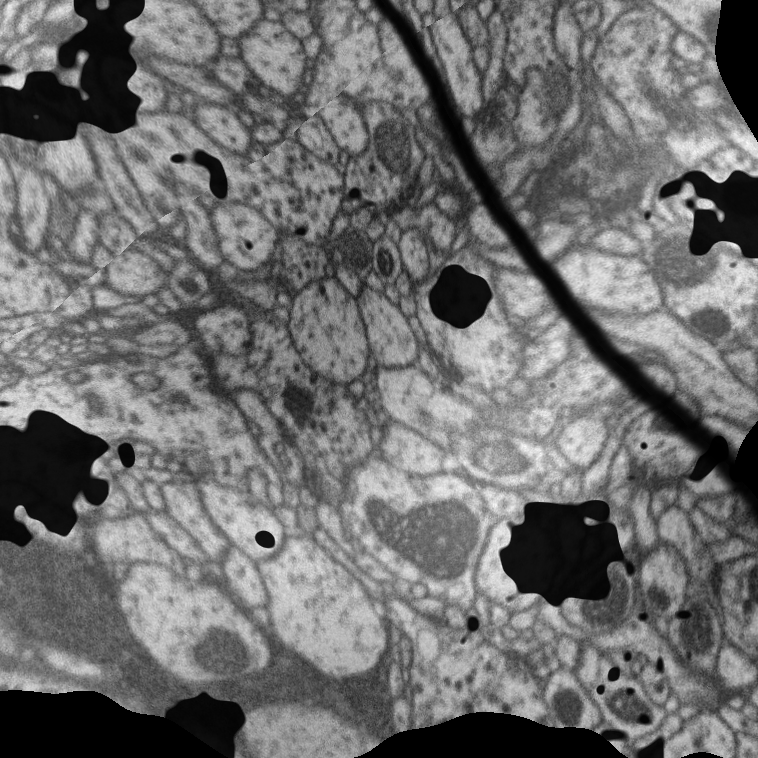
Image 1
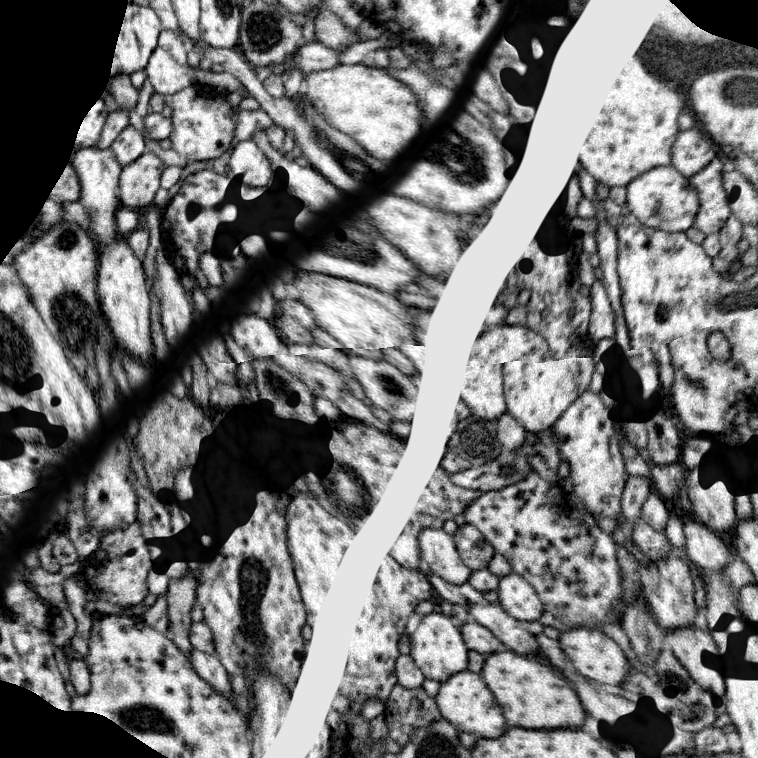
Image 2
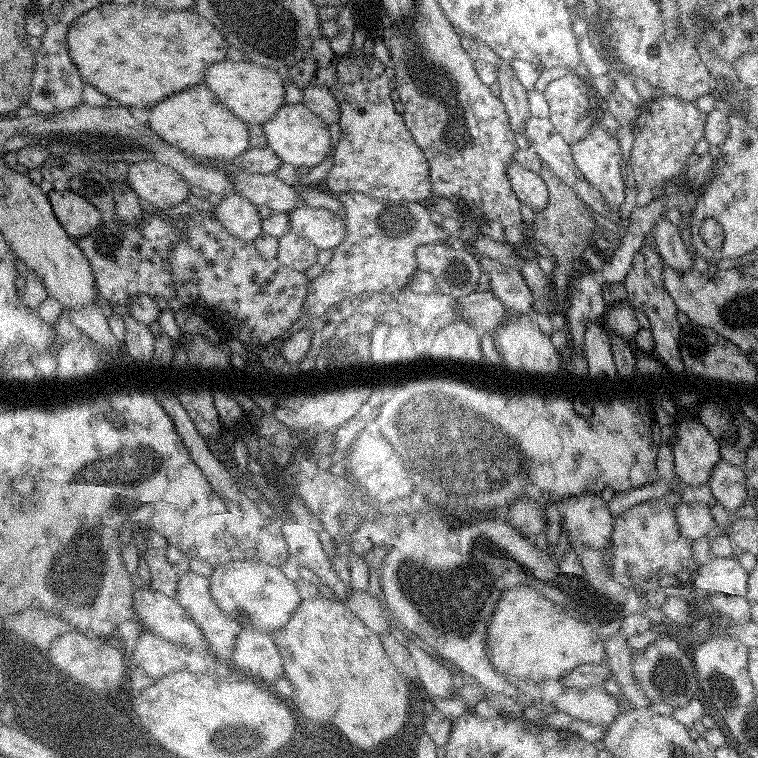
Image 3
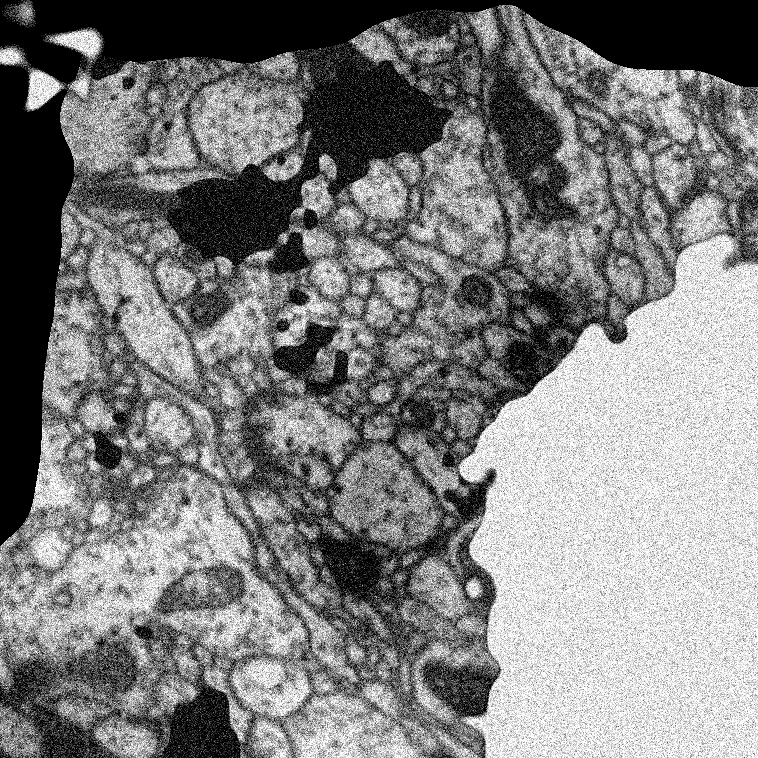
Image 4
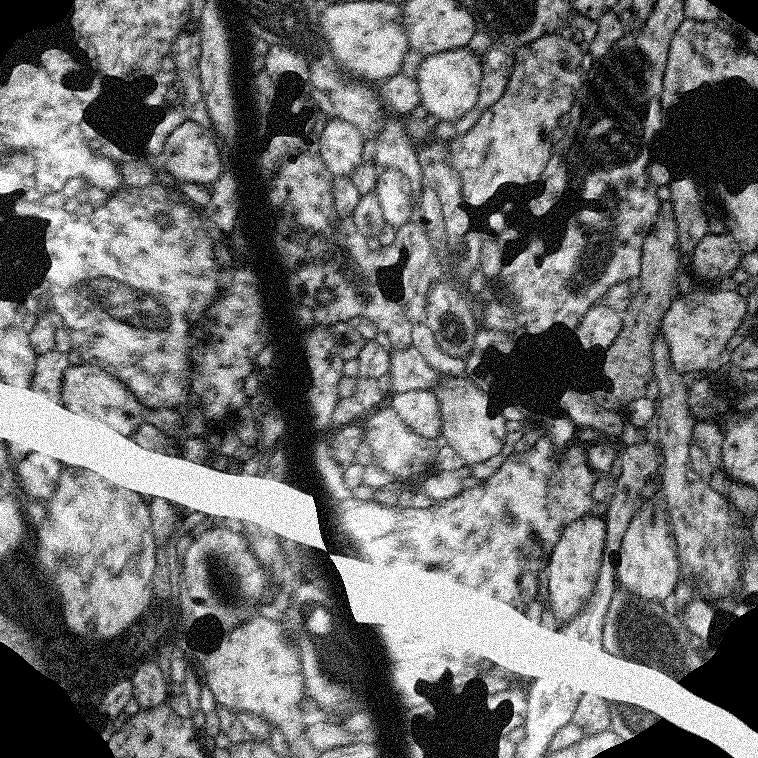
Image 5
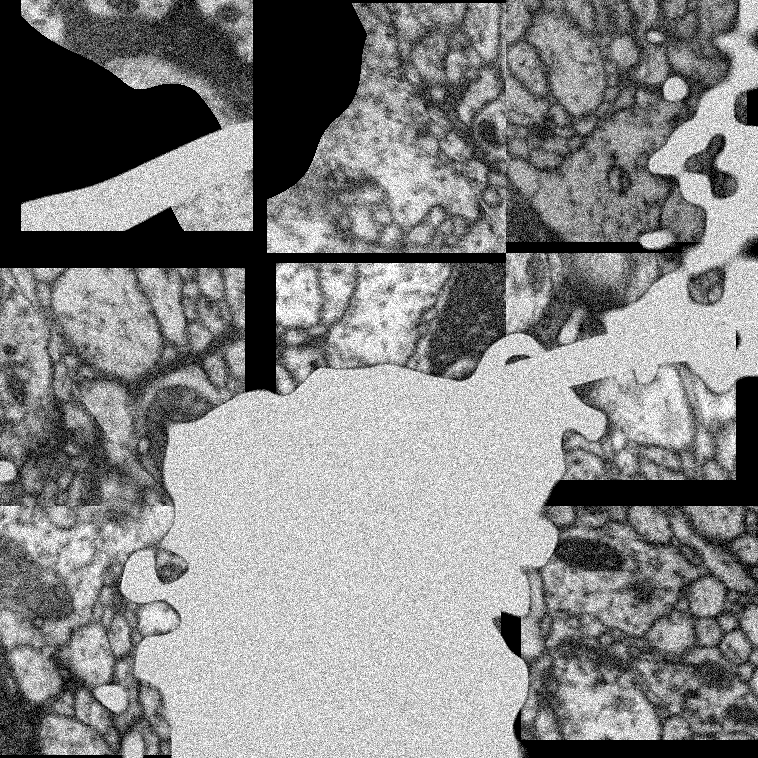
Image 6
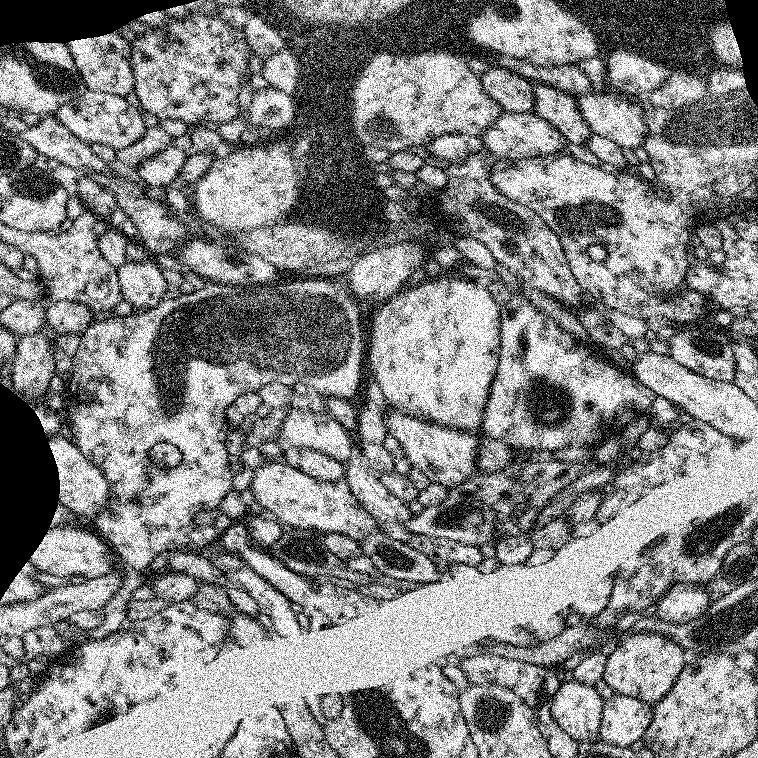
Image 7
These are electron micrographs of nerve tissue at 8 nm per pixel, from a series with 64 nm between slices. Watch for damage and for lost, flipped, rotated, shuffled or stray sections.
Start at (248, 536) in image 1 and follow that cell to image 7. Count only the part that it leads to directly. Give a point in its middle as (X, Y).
(518, 135)

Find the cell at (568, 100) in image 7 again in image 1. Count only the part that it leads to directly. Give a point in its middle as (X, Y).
(183, 502)

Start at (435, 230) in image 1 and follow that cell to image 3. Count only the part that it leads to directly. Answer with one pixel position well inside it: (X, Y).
(458, 272)

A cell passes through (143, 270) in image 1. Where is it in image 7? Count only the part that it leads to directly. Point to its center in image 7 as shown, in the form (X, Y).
(704, 353)

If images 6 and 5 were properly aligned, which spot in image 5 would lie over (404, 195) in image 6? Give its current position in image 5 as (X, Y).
(50, 168)

